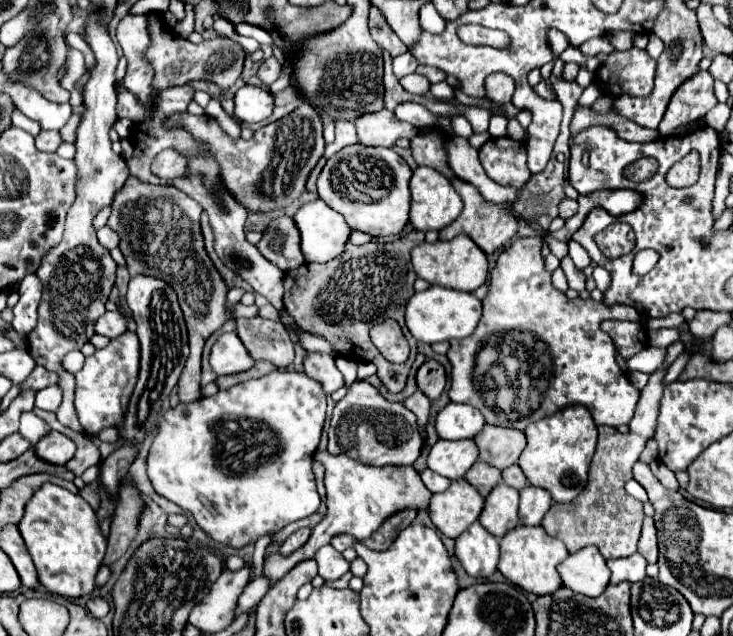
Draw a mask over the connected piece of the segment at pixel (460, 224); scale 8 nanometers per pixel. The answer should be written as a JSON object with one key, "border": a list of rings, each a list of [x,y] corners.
{"border":[[[452,180],[454,188],[460,192],[462,200],[464,200],[464,210],[462,214],[452,222],[448,224],[446,228],[440,230],[440,240],[452,240],[454,236],[458,234],[466,234],[470,236],[486,254],[492,254],[494,250],[498,248],[504,248],[518,232],[518,222],[516,218],[512,218],[508,212],[506,212],[506,206],[498,206],[498,204],[492,204],[492,202],[484,202],[484,198],[480,196],[478,188],[472,188],[472,184],[464,184],[460,180]]]}

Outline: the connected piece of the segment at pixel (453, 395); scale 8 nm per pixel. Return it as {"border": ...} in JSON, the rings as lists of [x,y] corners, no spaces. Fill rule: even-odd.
{"border":[[[540,236],[516,238],[510,244],[510,248],[506,248],[500,254],[500,258],[496,260],[496,268],[490,274],[490,290],[488,290],[486,300],[482,302],[484,312],[482,312],[478,328],[468,338],[452,340],[450,342],[448,360],[452,364],[452,384],[450,384],[448,396],[450,396],[452,402],[462,402],[462,404],[470,404],[470,406],[478,408],[482,412],[482,416],[486,418],[486,424],[506,426],[506,428],[518,428],[518,430],[524,430],[530,422],[536,422],[536,420],[540,420],[544,416],[550,416],[550,414],[554,414],[554,412],[558,412],[558,410],[562,410],[566,406],[572,406],[572,404],[586,406],[598,426],[606,424],[606,426],[614,426],[616,428],[620,424],[628,424],[632,420],[632,416],[634,416],[634,408],[636,408],[640,392],[632,386],[632,382],[628,380],[628,376],[622,374],[622,370],[620,370],[620,366],[616,362],[616,346],[614,346],[612,338],[606,332],[600,330],[600,322],[608,320],[608,318],[614,318],[614,320],[634,320],[636,322],[642,316],[634,308],[620,306],[620,304],[616,304],[612,308],[606,308],[602,302],[594,302],[592,298],[588,298],[588,300],[582,300],[582,298],[570,300],[570,298],[566,298],[564,292],[560,292],[560,290],[556,290],[552,286],[550,272],[544,268],[544,258],[540,254],[540,246],[542,246],[542,238]],[[502,330],[532,332],[534,336],[538,336],[540,342],[548,340],[548,350],[550,350],[550,354],[542,354],[540,356],[542,376],[546,376],[548,386],[542,392],[542,396],[538,400],[538,406],[536,408],[528,406],[530,396],[522,398],[518,404],[514,404],[514,408],[510,408],[508,412],[504,412],[504,418],[500,418],[492,408],[488,408],[484,404],[482,396],[476,396],[476,388],[472,388],[472,356],[477,355],[478,349],[483,343],[481,341],[491,337],[495,332],[502,332]]]}

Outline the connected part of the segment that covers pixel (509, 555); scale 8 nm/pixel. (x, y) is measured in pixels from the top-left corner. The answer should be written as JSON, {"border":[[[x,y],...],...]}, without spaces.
{"border":[[[522,524],[516,526],[506,536],[500,538],[500,552],[502,554],[498,570],[508,582],[520,586],[522,590],[542,596],[542,594],[552,594],[562,586],[556,566],[568,558],[568,550],[562,540],[546,534],[542,526],[522,526]]]}

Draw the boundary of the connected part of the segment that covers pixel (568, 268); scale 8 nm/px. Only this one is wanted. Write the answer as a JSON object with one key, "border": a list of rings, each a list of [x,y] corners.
{"border":[[[566,256],[566,258],[562,258],[562,270],[564,270],[564,274],[566,274],[566,278],[568,278],[568,284],[570,284],[570,288],[574,288],[574,290],[578,290],[578,292],[582,292],[584,290],[584,282],[586,282],[586,276],[574,266],[574,262],[572,262],[572,258],[570,256]]]}

